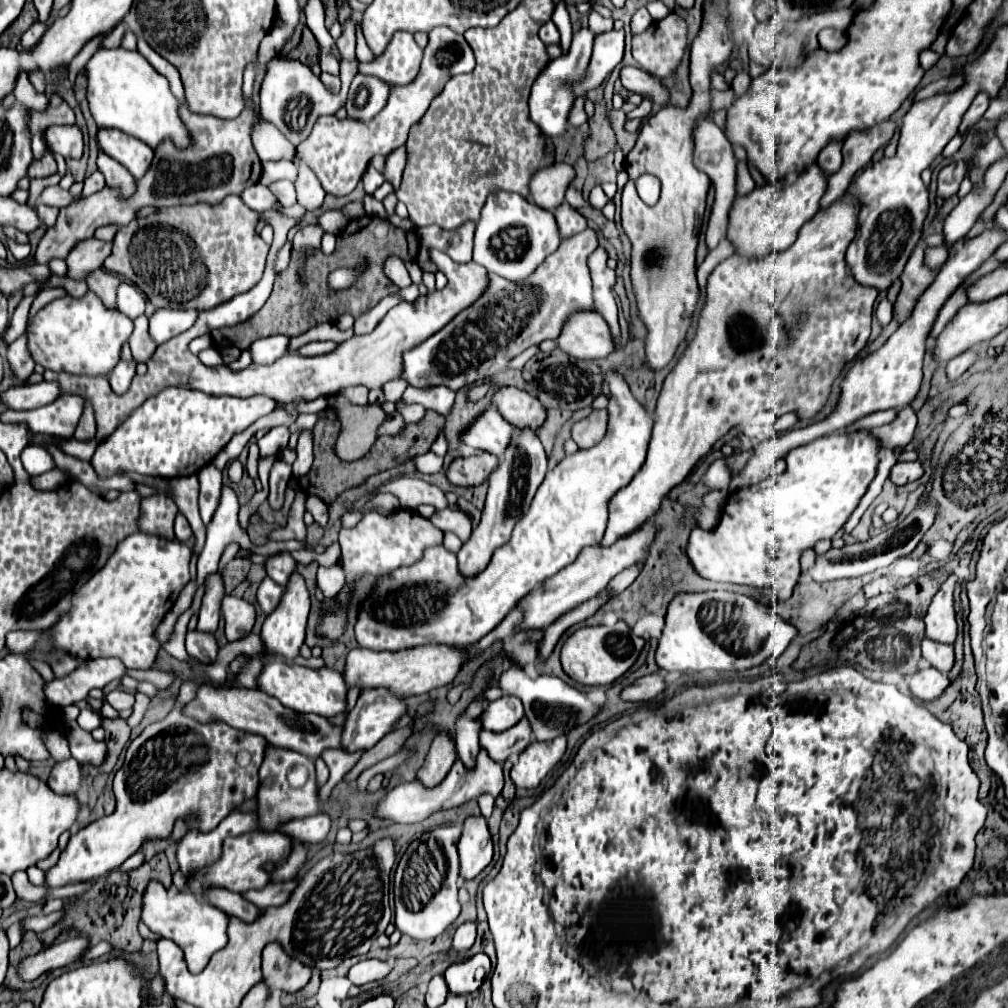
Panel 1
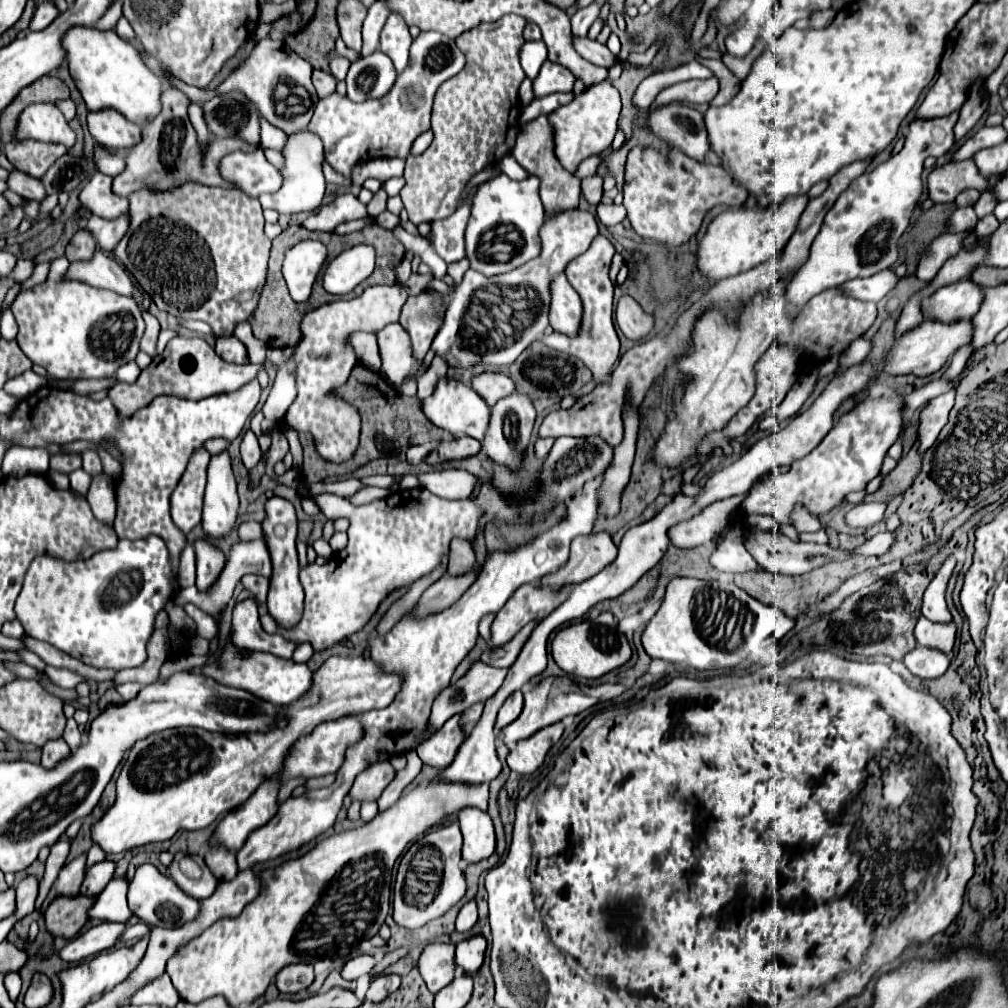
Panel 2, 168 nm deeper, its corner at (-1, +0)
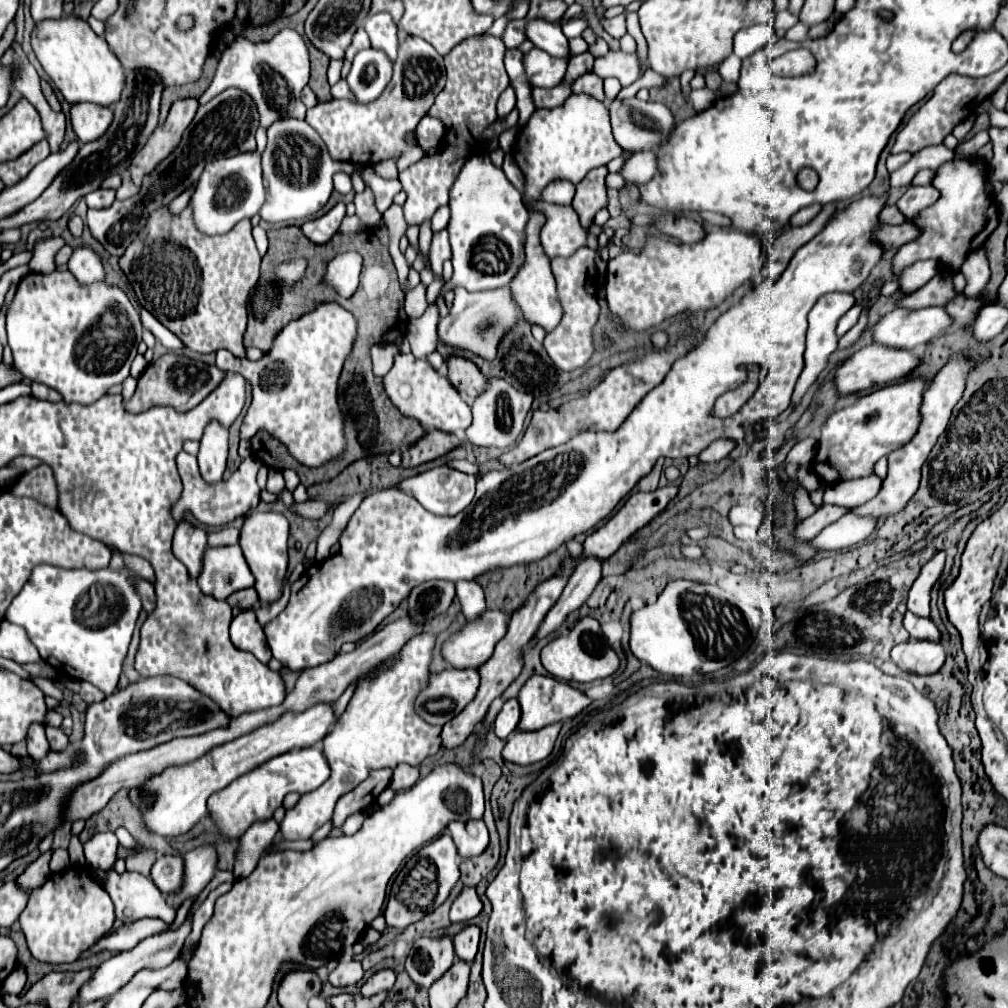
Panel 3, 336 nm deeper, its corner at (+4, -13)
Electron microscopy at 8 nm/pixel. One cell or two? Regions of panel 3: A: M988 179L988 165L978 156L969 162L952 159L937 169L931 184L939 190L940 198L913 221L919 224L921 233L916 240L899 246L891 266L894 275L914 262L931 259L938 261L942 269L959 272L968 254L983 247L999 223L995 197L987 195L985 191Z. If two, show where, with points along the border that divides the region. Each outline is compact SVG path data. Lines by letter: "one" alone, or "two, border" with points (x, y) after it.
A: one

